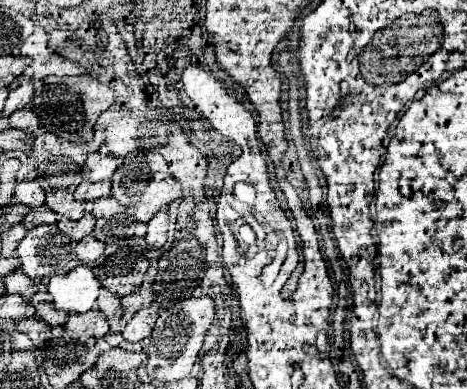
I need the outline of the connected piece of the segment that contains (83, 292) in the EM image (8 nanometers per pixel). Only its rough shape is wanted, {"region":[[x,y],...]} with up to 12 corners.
{"region":[[74,267],[48,281],[52,305],[86,313],[100,283],[90,267]]}

